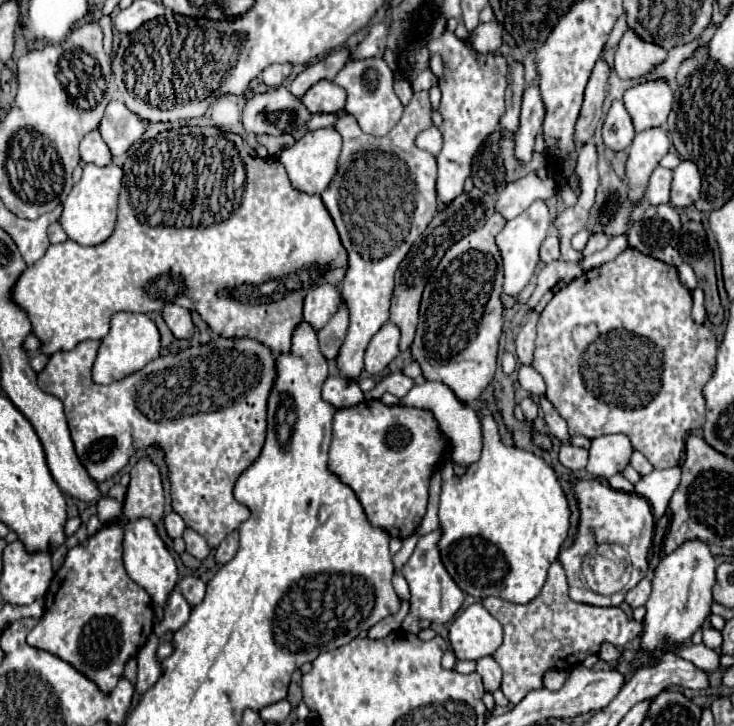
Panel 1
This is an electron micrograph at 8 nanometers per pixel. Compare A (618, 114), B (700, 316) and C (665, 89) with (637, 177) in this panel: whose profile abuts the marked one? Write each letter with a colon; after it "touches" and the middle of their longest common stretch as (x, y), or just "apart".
A: touches (631, 141)
B: apart
C: touches (650, 128)

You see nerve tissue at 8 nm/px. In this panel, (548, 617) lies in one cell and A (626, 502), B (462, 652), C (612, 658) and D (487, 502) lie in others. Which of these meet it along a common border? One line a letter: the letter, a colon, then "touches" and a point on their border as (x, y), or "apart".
A: touches (575, 599)
B: touches (498, 621)
C: touches (608, 643)
D: touches (529, 601)

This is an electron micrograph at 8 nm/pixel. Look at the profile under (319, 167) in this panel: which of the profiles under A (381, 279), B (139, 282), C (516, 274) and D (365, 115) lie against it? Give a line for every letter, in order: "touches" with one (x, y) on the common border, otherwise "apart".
A: touches (337, 159)
B: touches (290, 180)
C: apart
D: apart

